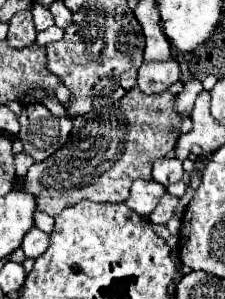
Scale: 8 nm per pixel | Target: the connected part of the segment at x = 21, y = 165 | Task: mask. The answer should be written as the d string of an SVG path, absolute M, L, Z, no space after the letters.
M24 152L16 154L16 174L18 174L18 176L26 176L28 168L30 168L32 164L34 164L34 160L32 160L30 154L24 154Z

